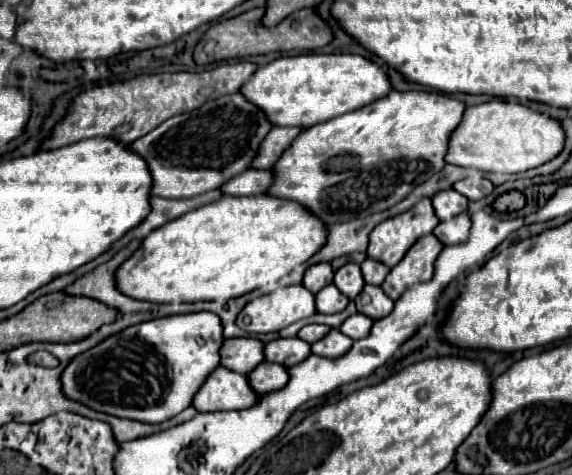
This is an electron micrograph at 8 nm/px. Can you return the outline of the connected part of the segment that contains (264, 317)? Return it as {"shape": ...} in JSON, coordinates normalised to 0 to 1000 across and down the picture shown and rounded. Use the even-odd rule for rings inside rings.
{"shape":[[[505,600],[435,634],[414,663],[414,688],[432,701],[477,701],[547,659],[551,621],[530,600]]]}

